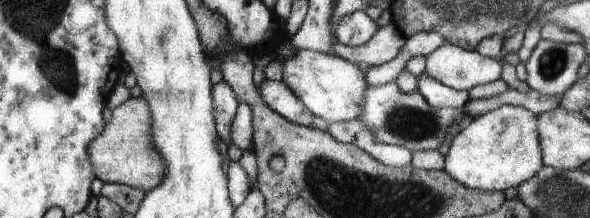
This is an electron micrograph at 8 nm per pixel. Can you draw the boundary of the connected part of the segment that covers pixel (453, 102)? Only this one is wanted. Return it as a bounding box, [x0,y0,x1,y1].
[417,72,469,109]

